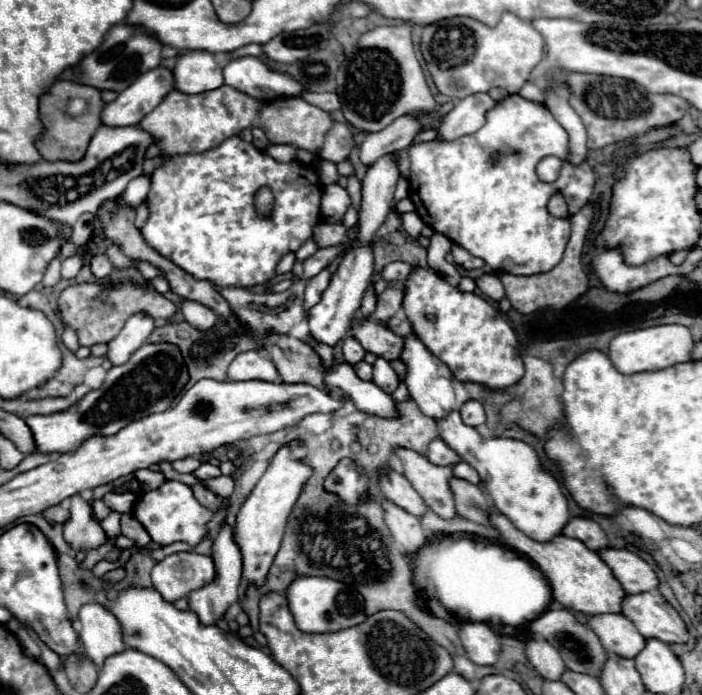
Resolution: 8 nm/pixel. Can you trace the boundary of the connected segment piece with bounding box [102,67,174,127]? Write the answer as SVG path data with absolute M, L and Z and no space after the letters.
M156 67L142 73L128 89L104 107L102 123L112 127L138 125L174 89L172 69Z

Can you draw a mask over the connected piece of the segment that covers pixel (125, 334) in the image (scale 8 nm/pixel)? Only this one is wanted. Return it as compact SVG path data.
M146 313L132 315L122 327L122 331L108 343L106 357L112 361L112 365L124 365L130 359L130 355L146 343L154 327L156 321Z

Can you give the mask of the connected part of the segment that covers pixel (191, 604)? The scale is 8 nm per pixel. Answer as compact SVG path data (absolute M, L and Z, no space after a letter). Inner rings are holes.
M228 525L220 527L220 531L214 539L214 547L212 547L212 559L216 565L216 579L212 583L208 583L204 589L192 591L188 597L188 609L200 617L202 625L214 625L218 619L222 619L226 609L234 601L238 601L238 585L240 585L240 577L242 577L242 555L240 555L238 545L232 539L232 527L228 527Z

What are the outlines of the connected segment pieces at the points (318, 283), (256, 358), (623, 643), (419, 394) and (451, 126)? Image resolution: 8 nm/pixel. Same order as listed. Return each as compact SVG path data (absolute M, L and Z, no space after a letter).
M328 269L320 271L316 277L312 277L308 281L308 285L306 285L306 299L304 299L304 309L306 311L310 311L316 303L320 303L322 293L326 291L328 283L330 283L330 271Z
M260 351L240 353L228 367L228 379L232 381L250 381L250 379L282 381L274 363L268 357L264 357Z
M622 613L588 615L586 623L598 635L600 643L608 653L620 653L620 657L632 659L644 647L646 639Z
M410 333L404 337L404 347L400 353L400 361L406 365L406 377L404 383L410 391L410 397L418 403L420 411L432 419L446 417L452 409L458 409L452 389L452 379L444 377L444 367L438 363L438 359L428 351L428 347L422 343L422 339L416 333Z
M476 93L470 95L444 117L442 125L438 127L440 137L438 139L456 139L468 133L474 133L486 123L486 113L496 107L496 101L488 93Z

